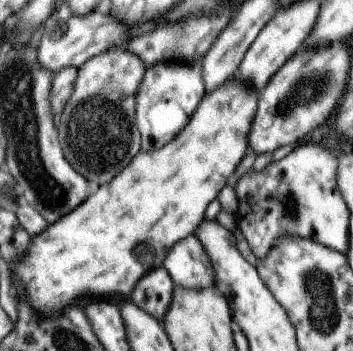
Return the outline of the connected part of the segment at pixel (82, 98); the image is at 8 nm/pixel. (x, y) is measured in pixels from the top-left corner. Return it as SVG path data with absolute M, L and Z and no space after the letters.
M125 46L107 48L77 68L71 95L61 110L56 130L63 157L87 180L90 192L107 183L140 152L134 97L144 70L141 59Z

